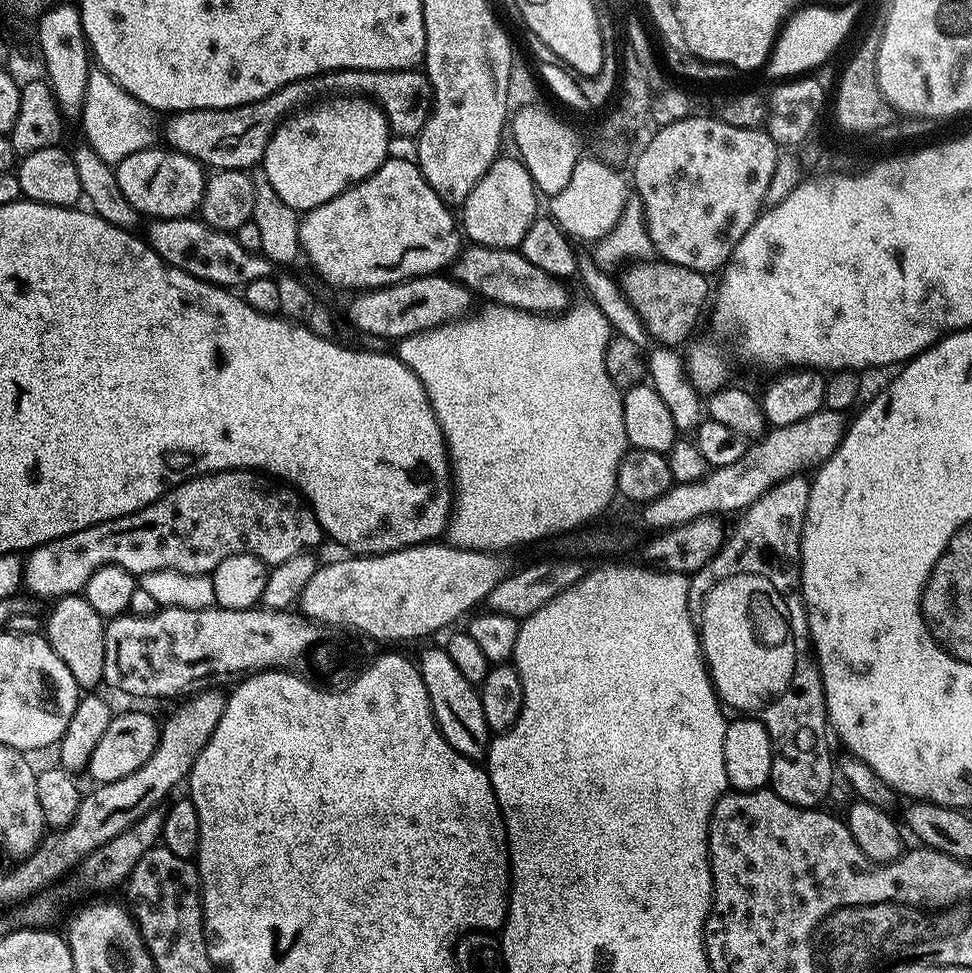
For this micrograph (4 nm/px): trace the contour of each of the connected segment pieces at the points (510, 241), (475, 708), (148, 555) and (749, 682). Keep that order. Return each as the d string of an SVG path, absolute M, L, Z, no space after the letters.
M504 154L495 160L463 202L462 232L467 239L469 236L472 244L484 244L488 248L519 249L526 230L538 215L536 183L532 181L532 175L528 173L523 160L512 156Z
M447 647L428 648L418 659L420 677L426 686L426 694L430 698L432 713L436 719L436 725L440 732L450 742L458 754L462 754L468 760L480 762L488 755L490 743L490 729L486 722L486 714L482 714L482 702L477 685L466 682L466 678L454 666L450 659Z
M230 468L221 472L205 472L169 487L153 504L139 508L137 512L104 520L52 540L49 544L39 544L31 549L27 557L22 584L36 596L53 595L59 598L65 594L79 593L98 569L108 565L124 568L133 574L174 570L202 576L212 574L231 555L246 554L258 557L269 566L277 566L303 553L312 540L312 531L317 531L317 528L311 504L295 487L256 470Z
M748 573L747 575L737 575L735 578L722 580L722 582L720 582L715 587L715 591L712 591L712 595L709 596L708 607L705 608L704 630L698 633L699 639L701 641L702 655L709 670L709 677L712 681L713 687L717 692L717 697L725 707L728 707L729 709L732 707L736 710L742 710L744 712L741 713L744 714L749 713L746 712L748 710L757 709L757 711L759 711L760 709L763 709L768 703L771 703L772 700L783 695L785 691L789 689L791 678L793 677L793 669L795 668L794 646L788 642L787 625L785 625L785 621L778 611L777 604L773 601L771 595L772 592L773 591L771 589L770 582L761 575Z

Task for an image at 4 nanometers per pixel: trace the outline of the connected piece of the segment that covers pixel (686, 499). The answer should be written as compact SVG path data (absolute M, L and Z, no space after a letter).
M823 407L819 412L810 414L810 418L802 418L802 422L790 422L790 426L772 428L756 443L745 447L738 462L717 468L693 484L676 484L662 498L647 505L643 509L645 522L656 528L654 530L667 530L698 516L751 508L755 500L762 498L786 478L808 474L808 471L811 473L825 464L842 442L846 431L844 419L845 413Z

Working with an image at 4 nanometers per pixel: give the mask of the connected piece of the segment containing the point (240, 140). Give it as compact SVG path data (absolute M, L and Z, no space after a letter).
M291 87L279 88L261 100L243 104L237 108L195 108L185 112L177 112L167 117L168 125L163 125L162 136L166 139L167 147L186 154L191 160L199 160L201 165L212 170L252 170L264 158L264 150L272 135L277 122L285 115L285 108L292 100Z

